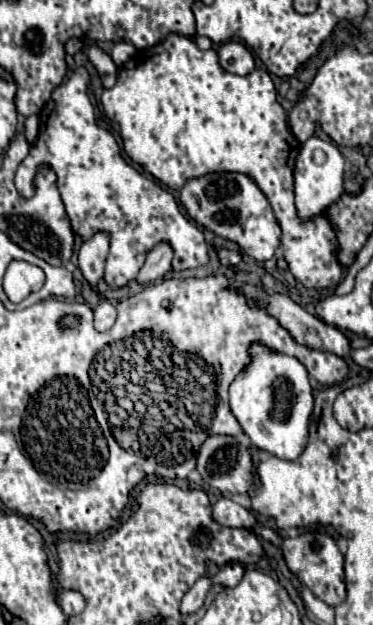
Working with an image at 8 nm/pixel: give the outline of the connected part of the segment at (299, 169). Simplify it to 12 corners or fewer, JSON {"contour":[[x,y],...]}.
{"contour":[[310,137],[296,159],[300,217],[320,215],[342,195],[344,157]]}

